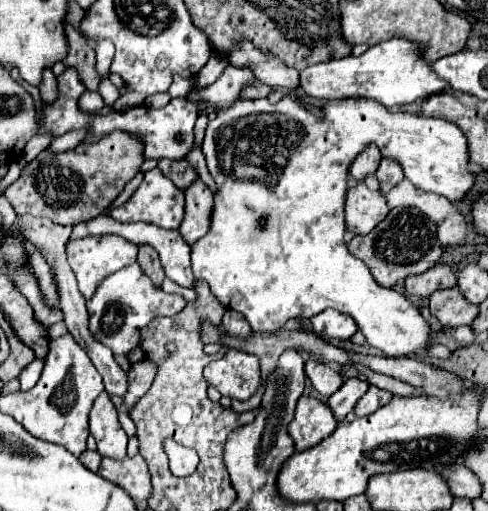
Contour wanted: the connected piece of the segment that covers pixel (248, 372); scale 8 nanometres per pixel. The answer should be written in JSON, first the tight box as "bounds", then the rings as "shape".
{"bounds":[204,349,262,401],"shape":[[[228,349],[222,359],[208,363],[204,375],[220,395],[238,401],[248,401],[262,385],[260,359],[238,349]]]}

